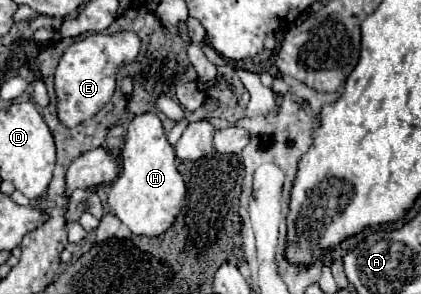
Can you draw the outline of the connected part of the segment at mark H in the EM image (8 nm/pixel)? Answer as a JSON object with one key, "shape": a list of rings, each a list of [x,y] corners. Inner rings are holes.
{"shape":[[[145,112],[141,116],[135,116],[127,128],[127,138],[125,138],[125,146],[121,150],[121,172],[117,176],[117,180],[111,184],[109,190],[109,206],[111,212],[133,232],[133,234],[145,234],[145,236],[157,236],[163,234],[175,220],[175,216],[181,212],[181,208],[185,206],[185,180],[181,176],[181,172],[177,170],[177,156],[175,156],[175,148],[169,144],[165,132],[163,132],[163,124],[159,120],[159,116],[155,112]]]}

